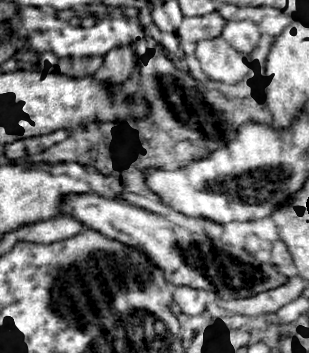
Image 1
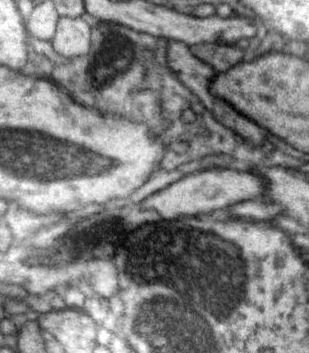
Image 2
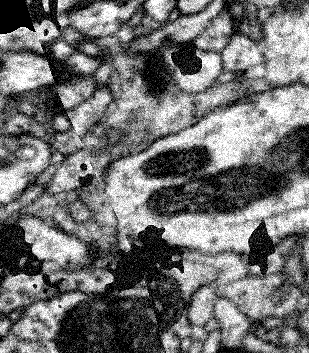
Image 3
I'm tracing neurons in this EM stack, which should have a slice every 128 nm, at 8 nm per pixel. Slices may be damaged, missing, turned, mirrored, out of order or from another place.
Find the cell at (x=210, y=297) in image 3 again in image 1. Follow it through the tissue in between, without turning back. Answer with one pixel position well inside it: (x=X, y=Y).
(x=190, y=303)

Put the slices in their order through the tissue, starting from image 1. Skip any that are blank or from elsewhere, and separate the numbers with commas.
1, 2, 3

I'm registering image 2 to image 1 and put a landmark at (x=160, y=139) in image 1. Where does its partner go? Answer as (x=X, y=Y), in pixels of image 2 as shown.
(x=125, y=113)

